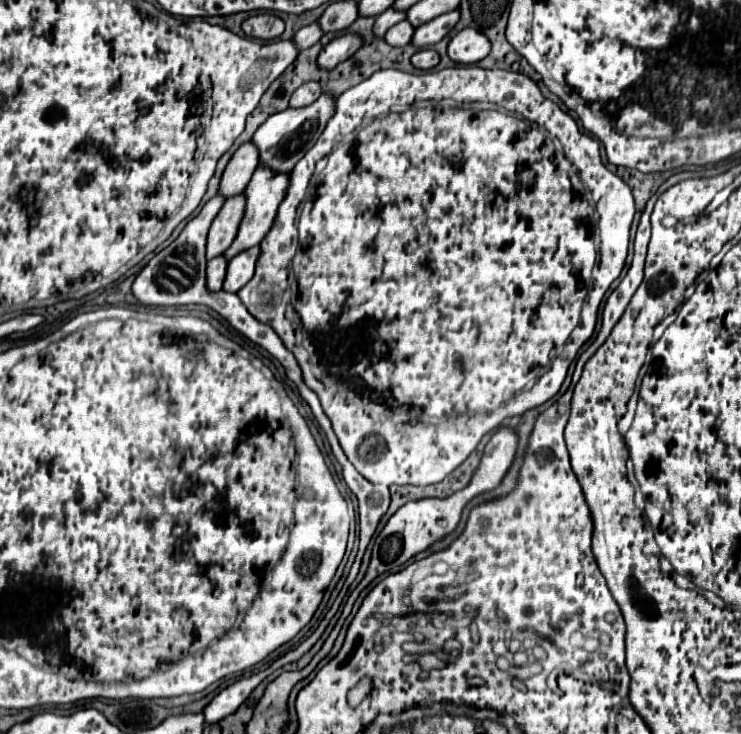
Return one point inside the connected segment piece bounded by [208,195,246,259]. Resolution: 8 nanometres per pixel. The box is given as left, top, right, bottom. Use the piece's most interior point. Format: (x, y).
(224, 228)

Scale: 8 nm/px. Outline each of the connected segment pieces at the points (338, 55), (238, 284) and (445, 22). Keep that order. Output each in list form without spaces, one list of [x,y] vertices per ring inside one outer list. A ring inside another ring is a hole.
[[[342,33],[336,39],[332,39],[318,55],[318,63],[322,69],[332,69],[338,63],[350,59],[360,47],[362,47],[362,37],[358,33]]]
[[[252,247],[248,251],[242,251],[228,263],[228,273],[224,281],[224,291],[238,293],[254,275],[254,267],[260,255],[260,247]]]
[[[454,9],[450,13],[444,13],[440,17],[434,17],[432,21],[416,27],[416,33],[414,33],[412,43],[416,47],[420,47],[420,49],[436,45],[440,39],[444,39],[450,33],[450,29],[458,23],[458,19],[460,19],[460,9]]]

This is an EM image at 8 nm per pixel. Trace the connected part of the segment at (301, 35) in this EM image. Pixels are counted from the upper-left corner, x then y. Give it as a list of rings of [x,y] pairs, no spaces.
[[[314,21],[314,23],[306,25],[306,27],[302,27],[302,29],[294,35],[294,41],[296,41],[296,47],[298,47],[298,49],[308,49],[308,47],[312,47],[314,43],[318,43],[322,35],[324,35],[324,31],[320,29],[320,23]]]

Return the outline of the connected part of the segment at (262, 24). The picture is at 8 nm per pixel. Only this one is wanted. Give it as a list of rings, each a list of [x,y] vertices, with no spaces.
[[[270,13],[252,15],[242,23],[242,31],[248,37],[270,41],[270,39],[276,39],[284,33],[284,21],[276,15],[270,15]]]

